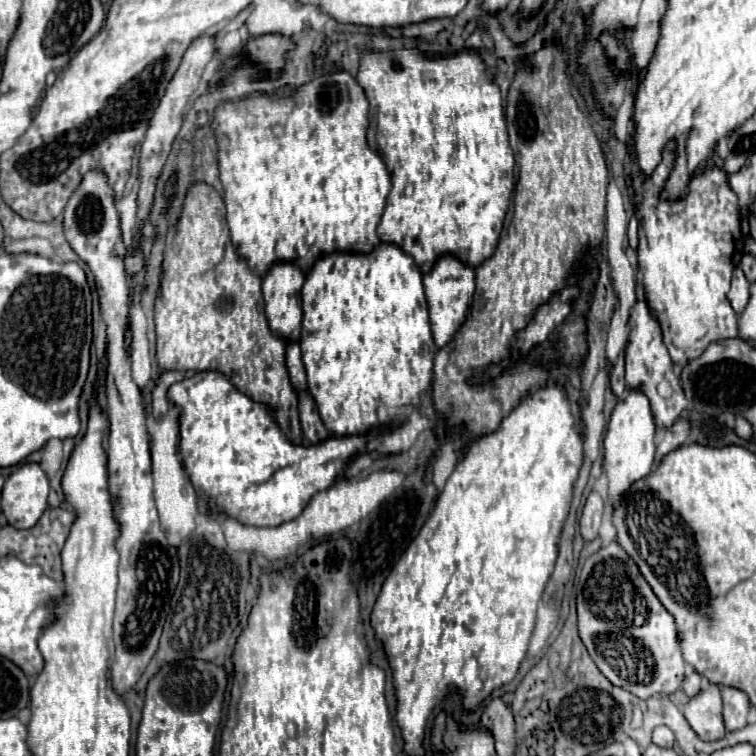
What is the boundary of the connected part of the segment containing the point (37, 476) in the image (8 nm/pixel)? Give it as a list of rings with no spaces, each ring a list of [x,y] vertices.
[[[39,464],[19,466],[1,490],[1,508],[15,528],[31,528],[47,508],[49,480]]]

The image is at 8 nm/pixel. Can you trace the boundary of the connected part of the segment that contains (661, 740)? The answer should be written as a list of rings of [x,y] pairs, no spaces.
[[[657,726],[653,730],[653,742],[661,748],[671,748],[675,744],[675,734],[667,726]]]

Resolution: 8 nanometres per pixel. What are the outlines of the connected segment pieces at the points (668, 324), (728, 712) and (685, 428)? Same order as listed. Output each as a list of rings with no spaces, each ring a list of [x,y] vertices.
[[[673,142],[667,144],[663,162],[655,168],[653,176],[643,180],[643,204],[637,206],[637,212],[635,212],[639,218],[637,258],[639,258],[639,268],[643,270],[643,276],[645,276],[643,278],[645,300],[647,300],[647,306],[651,308],[653,318],[661,326],[663,344],[667,346],[673,364],[685,368],[693,358],[699,358],[711,342],[737,338],[737,314],[733,312],[727,300],[727,292],[729,292],[729,282],[731,282],[735,262],[741,256],[739,248],[735,254],[735,244],[739,244],[743,236],[739,232],[741,212],[737,206],[737,196],[727,184],[727,172],[719,168],[711,168],[701,176],[695,176],[689,184],[687,198],[675,200],[675,202],[659,198],[659,192],[673,168],[673,158],[675,158],[673,150],[675,150],[675,144]]]
[[[721,688],[721,694],[723,694],[725,728],[729,732],[743,728],[747,724],[747,714],[751,708],[747,696],[737,688]]]
[[[679,418],[671,428],[667,428],[663,440],[657,446],[657,454],[655,454],[655,466],[661,462],[661,458],[665,458],[669,452],[677,450],[679,446],[683,446],[683,442],[687,442],[689,436],[689,422]]]

